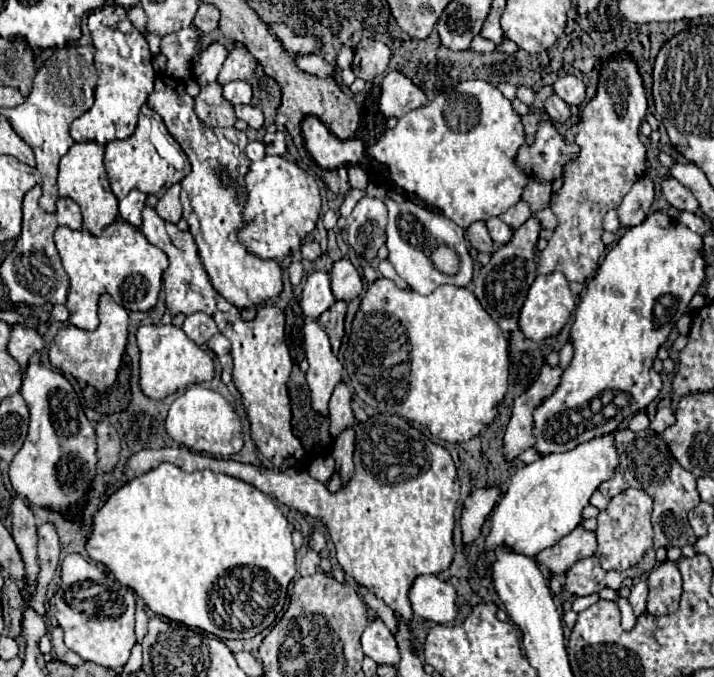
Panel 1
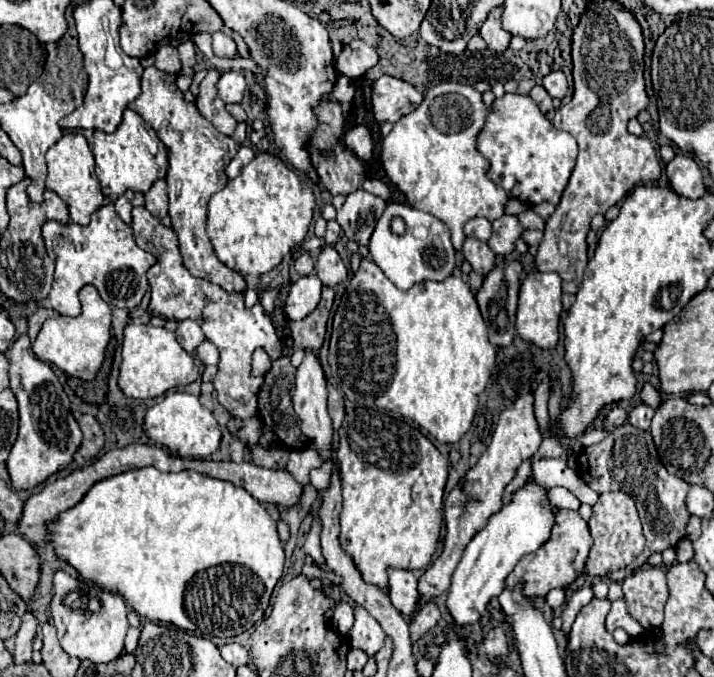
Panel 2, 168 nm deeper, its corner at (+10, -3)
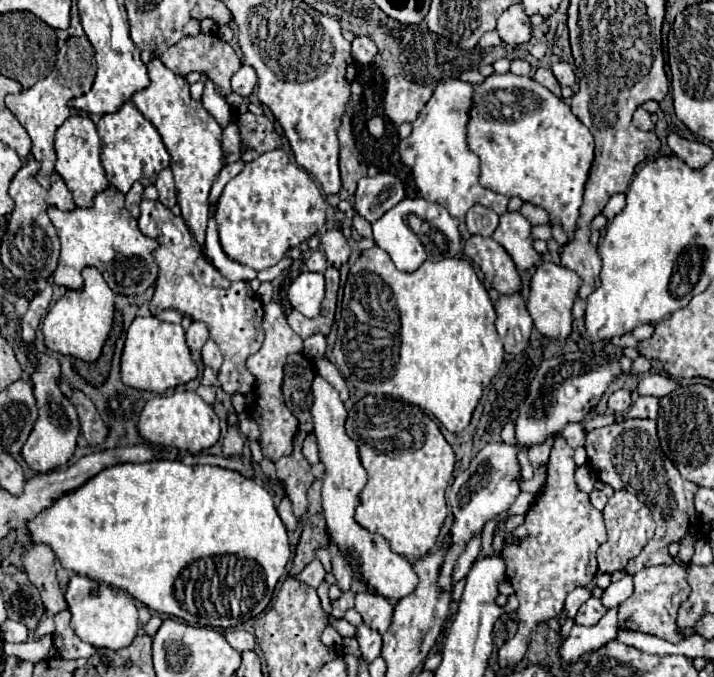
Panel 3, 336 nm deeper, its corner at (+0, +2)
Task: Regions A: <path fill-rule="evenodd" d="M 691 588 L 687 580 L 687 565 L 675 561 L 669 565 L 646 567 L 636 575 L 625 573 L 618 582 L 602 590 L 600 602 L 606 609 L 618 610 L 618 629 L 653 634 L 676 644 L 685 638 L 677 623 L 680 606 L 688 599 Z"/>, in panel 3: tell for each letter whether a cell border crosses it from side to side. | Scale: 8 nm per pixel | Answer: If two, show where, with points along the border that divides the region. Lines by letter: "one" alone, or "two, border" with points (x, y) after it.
A: two, border (633, 575), (632, 593), (617, 609)

